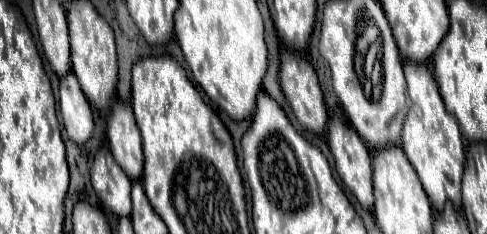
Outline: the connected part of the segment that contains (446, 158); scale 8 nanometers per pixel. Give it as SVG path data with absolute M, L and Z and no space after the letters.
M405 62L403 70L405 70L409 98L411 98L411 110L403 124L403 140L401 140L403 152L407 154L409 162L417 170L431 204L437 210L441 210L445 202L453 202L459 208L465 150L463 150L463 140L461 140L461 130L457 126L457 120L453 118L453 114L445 110L445 104L441 102L441 94L437 90L437 82L425 64Z

